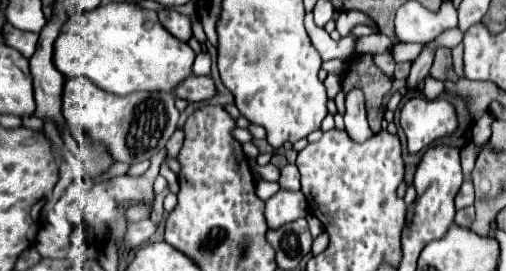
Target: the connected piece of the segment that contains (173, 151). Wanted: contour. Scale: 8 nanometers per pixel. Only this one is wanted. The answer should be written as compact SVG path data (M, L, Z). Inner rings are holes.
M176 129L176 131L174 131L174 135L170 137L168 145L166 145L168 155L170 155L172 159L178 155L178 151L180 151L180 147L182 147L182 141L184 141L184 131L182 131L182 129Z

